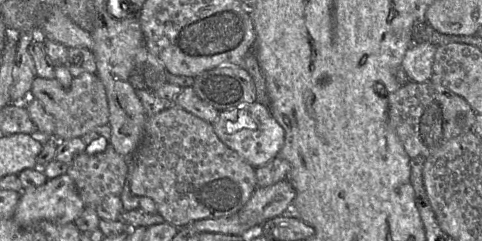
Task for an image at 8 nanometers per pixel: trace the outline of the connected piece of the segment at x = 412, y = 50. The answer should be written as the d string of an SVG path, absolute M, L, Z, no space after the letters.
M415 42L406 51L401 70L411 81L423 83L432 77L437 46L430 42Z

